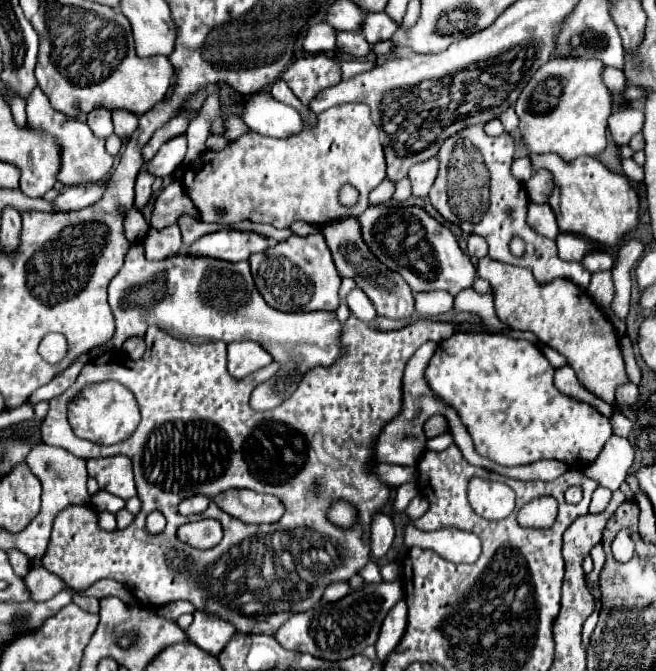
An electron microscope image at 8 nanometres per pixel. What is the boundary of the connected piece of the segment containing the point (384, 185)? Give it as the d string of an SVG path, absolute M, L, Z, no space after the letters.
M384 179L372 193L370 193L370 205L380 205L380 203L388 203L394 195L396 185L390 179Z

